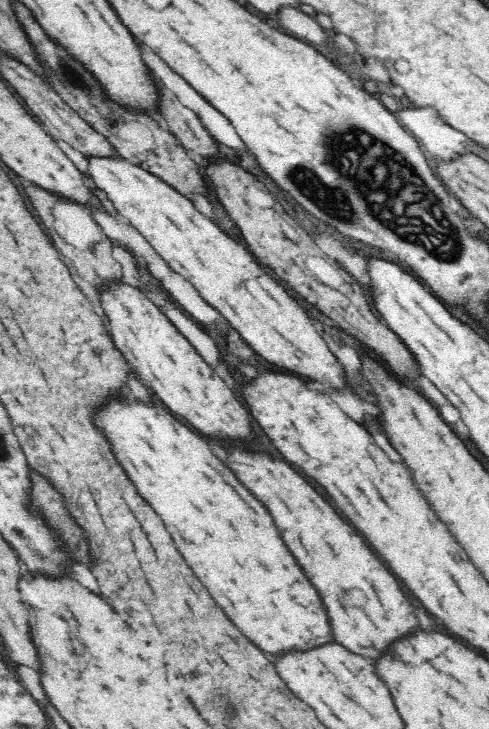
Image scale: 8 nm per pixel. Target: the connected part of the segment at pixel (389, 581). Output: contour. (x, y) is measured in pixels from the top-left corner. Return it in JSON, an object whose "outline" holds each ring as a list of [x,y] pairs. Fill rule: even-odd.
{"outline":[[[232,444],[228,450],[228,468],[238,476],[238,480],[268,508],[268,512],[274,516],[274,522],[280,530],[280,536],[284,538],[286,546],[292,554],[296,554],[298,564],[304,568],[308,580],[318,588],[322,602],[326,604],[326,614],[334,632],[334,638],[338,644],[346,646],[348,650],[356,654],[364,654],[370,658],[380,658],[382,650],[388,648],[396,638],[410,634],[408,630],[418,628],[418,620],[412,612],[412,606],[408,604],[404,592],[400,590],[394,576],[384,568],[384,564],[372,554],[370,546],[356,534],[352,526],[348,526],[338,512],[286,462],[272,458],[266,452],[250,450],[246,446]]]}

